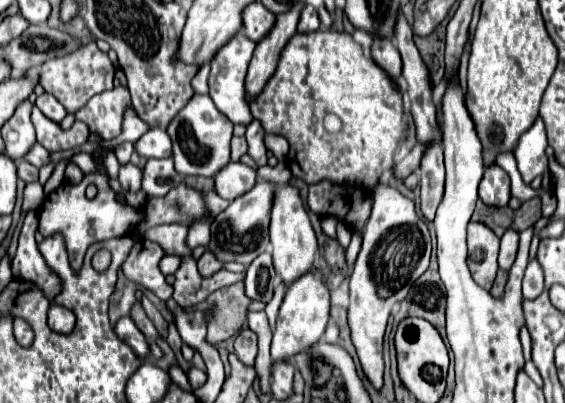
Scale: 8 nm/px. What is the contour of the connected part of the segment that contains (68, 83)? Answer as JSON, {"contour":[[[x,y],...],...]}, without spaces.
{"contour":[[[88,42],[80,46],[76,52],[70,52],[70,56],[46,60],[40,66],[40,84],[48,94],[56,96],[58,102],[68,110],[68,116],[60,122],[62,130],[68,130],[74,124],[74,112],[82,108],[94,94],[110,90],[112,80],[114,80],[114,66],[110,58],[98,50],[96,42]]]}

